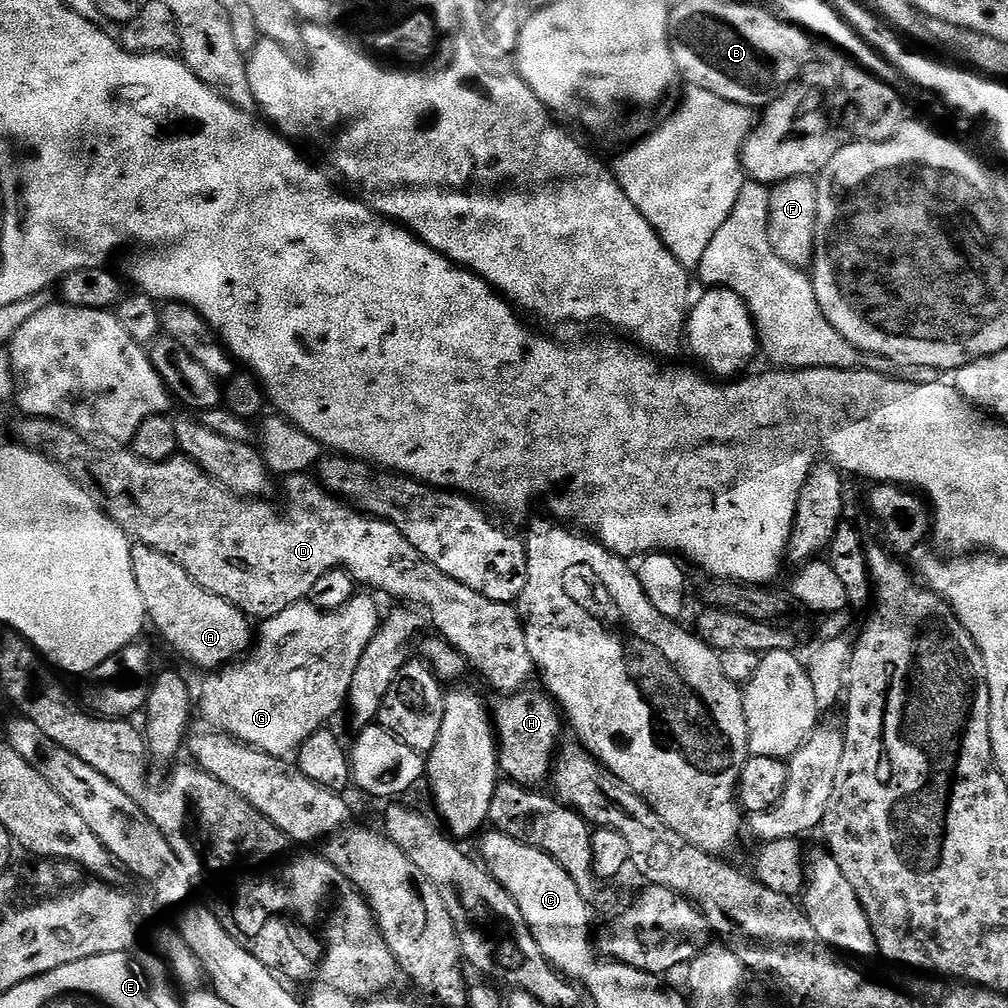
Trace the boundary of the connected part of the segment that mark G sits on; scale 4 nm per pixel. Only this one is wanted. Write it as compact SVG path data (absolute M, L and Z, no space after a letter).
M357 594L352 601L341 608L333 608L325 610L317 608L315 603L301 602L286 606L286 610L282 610L282 614L274 614L269 620L263 621L258 628L258 635L254 640L254 647L250 654L245 655L239 662L233 662L219 670L213 671L204 680L204 693L199 693L198 708L204 711L204 716L209 720L209 725L215 726L219 731L227 732L228 735L240 740L243 744L247 744L250 748L258 748L263 752L268 752L271 756L281 758L287 757L289 754L295 753L300 745L306 742L306 738L313 736L315 732L321 731L325 727L324 724L339 708L345 707L348 691L350 690L350 682L354 682L354 672L358 670L358 664L362 662L362 654L366 654L366 646L370 646L370 638L374 638L374 634L379 630L382 623L382 611L376 605L376 600L372 596L364 596Z

